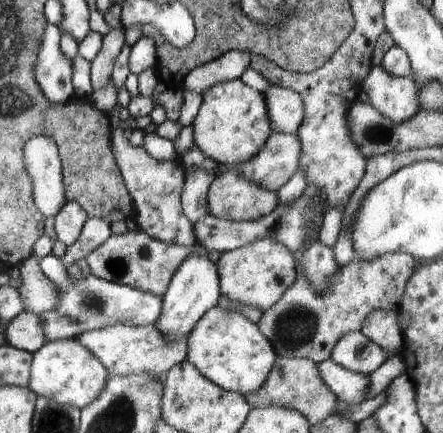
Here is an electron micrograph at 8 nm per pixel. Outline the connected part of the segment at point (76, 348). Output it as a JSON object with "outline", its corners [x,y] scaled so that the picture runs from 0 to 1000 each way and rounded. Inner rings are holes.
{"outline":[[[172,781],[142,783],[102,792],[74,815],[63,896],[84,917],[183,947],[223,919],[242,871],[242,852],[201,806],[187,804]]]}

